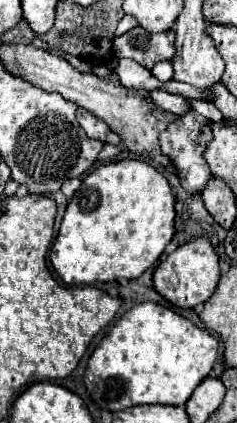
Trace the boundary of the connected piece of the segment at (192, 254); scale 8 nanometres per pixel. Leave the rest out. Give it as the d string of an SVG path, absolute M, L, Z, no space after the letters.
M199 237L177 247L171 255L167 255L155 269L153 283L155 283L155 289L173 305L181 309L193 309L195 305L205 303L213 295L213 291L217 289L219 277L221 277L219 257L211 241L207 237Z

